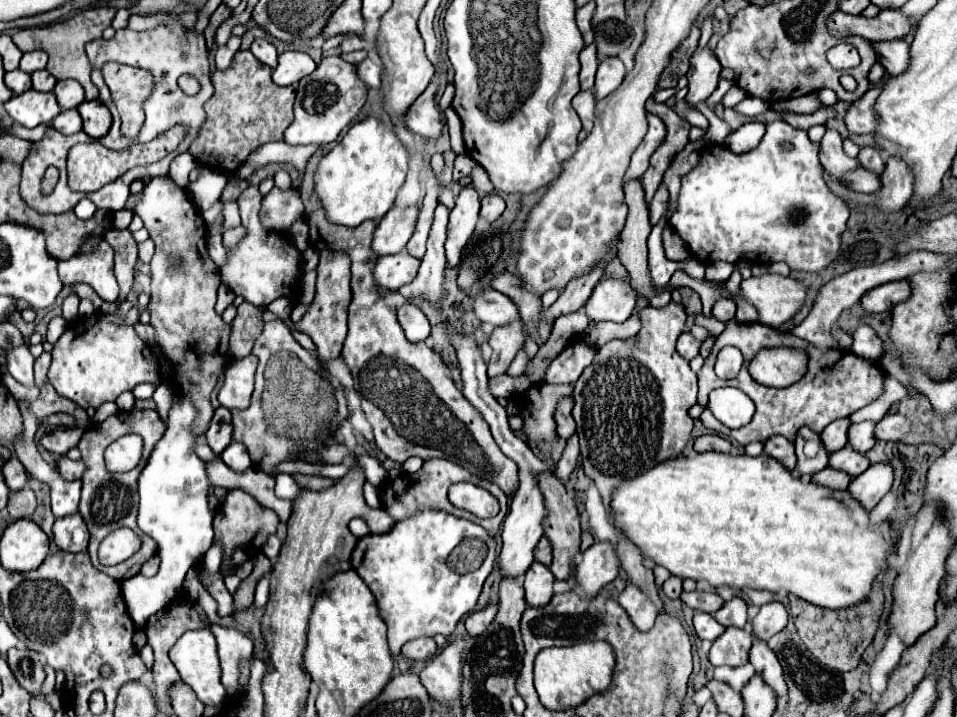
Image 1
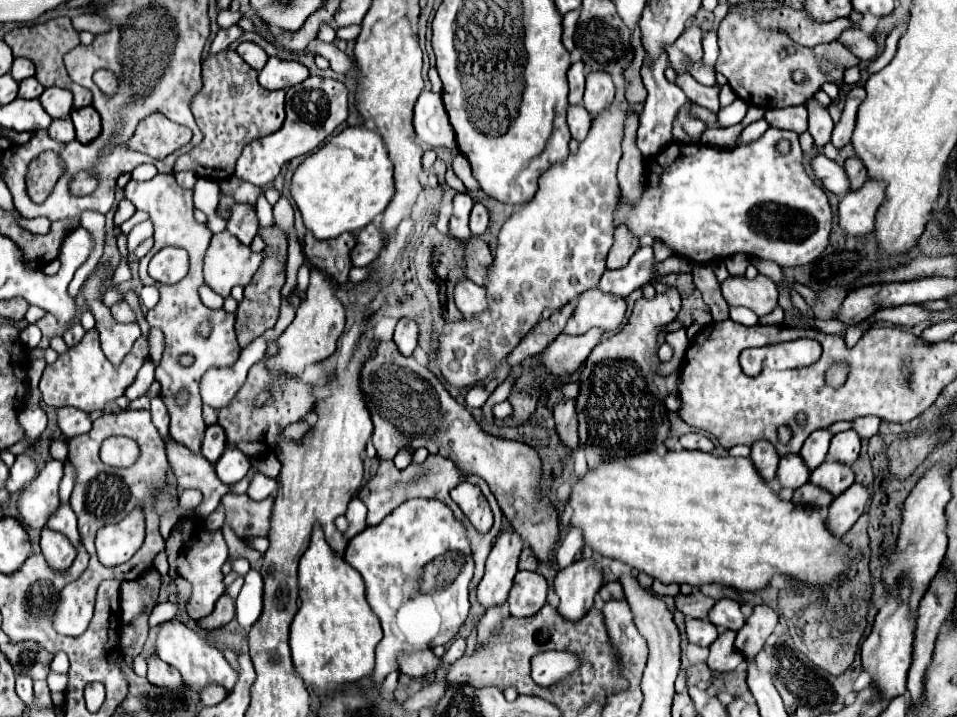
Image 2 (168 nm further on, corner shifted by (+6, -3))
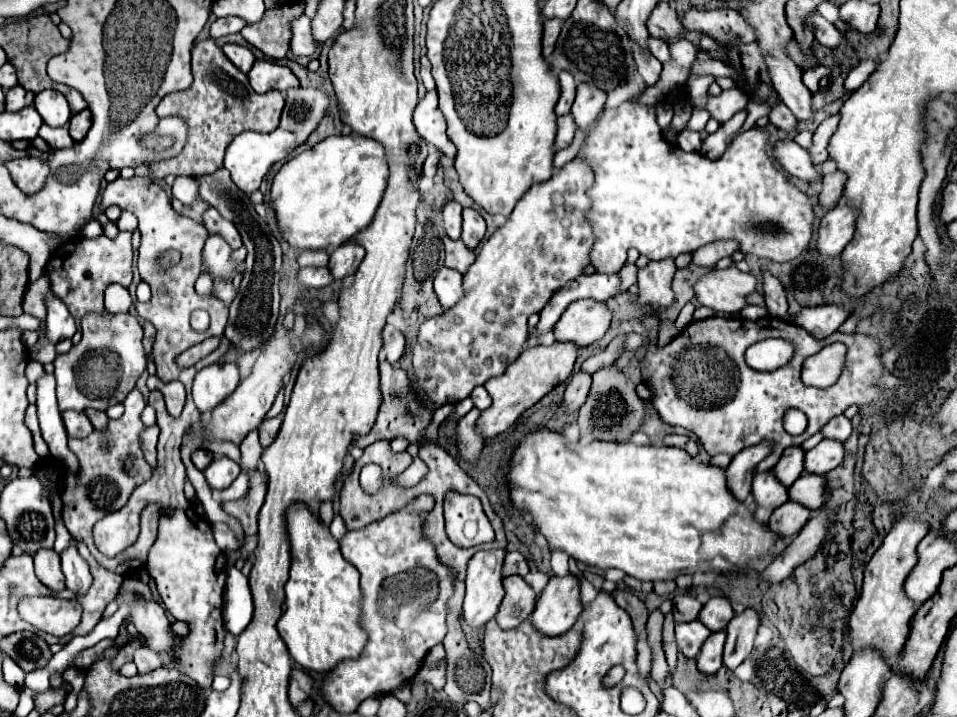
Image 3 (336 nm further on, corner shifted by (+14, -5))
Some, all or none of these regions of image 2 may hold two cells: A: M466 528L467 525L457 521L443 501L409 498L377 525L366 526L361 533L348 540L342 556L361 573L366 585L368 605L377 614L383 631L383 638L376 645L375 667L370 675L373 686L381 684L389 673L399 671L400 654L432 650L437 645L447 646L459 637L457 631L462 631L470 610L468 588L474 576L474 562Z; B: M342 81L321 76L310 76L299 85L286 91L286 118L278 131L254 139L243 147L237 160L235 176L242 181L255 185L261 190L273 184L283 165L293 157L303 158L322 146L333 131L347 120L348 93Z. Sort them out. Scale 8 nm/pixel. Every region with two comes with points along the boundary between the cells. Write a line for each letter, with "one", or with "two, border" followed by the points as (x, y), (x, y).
A: one
B: one

